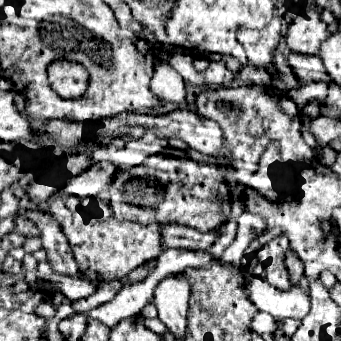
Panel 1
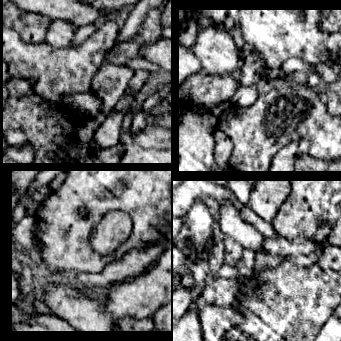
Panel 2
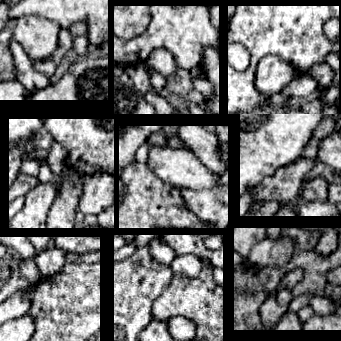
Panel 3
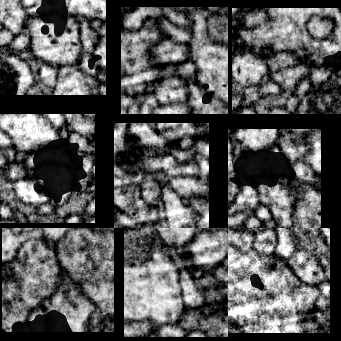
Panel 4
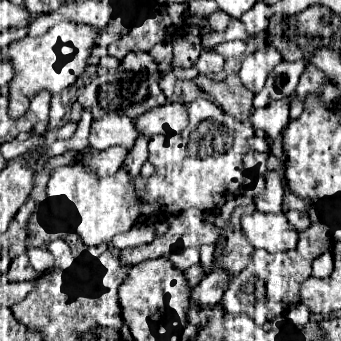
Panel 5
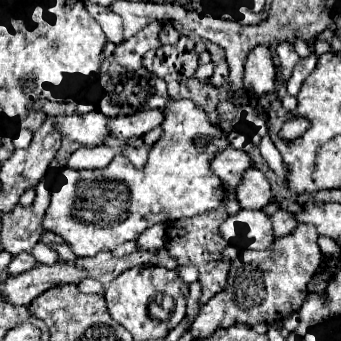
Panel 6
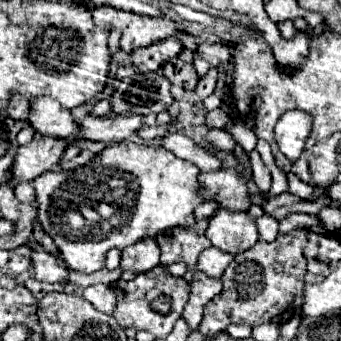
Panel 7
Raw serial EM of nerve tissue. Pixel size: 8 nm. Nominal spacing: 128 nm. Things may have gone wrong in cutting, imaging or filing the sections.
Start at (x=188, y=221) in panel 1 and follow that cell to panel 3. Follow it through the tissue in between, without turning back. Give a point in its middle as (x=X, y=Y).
(x=149, y=205)

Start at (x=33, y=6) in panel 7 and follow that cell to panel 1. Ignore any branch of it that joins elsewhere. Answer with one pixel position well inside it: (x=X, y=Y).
(x=304, y=35)

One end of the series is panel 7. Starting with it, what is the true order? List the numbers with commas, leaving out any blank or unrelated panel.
7, 6, 5, 4, 3, 2, 1

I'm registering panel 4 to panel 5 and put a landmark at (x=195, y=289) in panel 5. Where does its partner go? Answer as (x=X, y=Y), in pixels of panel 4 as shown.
(x=33, y=279)

